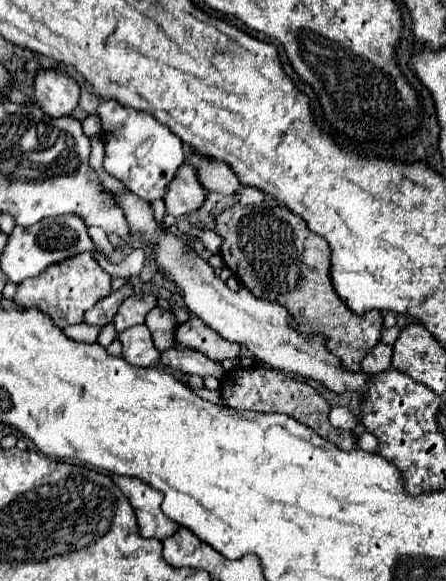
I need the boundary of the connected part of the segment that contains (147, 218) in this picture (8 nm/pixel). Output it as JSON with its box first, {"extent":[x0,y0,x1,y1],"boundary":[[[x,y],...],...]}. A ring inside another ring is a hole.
{"extent":[114,191,372,399],"boundary":[[[128,191],[124,195],[114,195],[114,197],[126,211],[130,231],[132,233],[140,231],[148,241],[156,243],[158,263],[166,271],[168,279],[174,281],[184,291],[184,303],[192,315],[200,317],[210,329],[220,333],[224,339],[246,345],[258,361],[262,361],[264,365],[276,371],[284,371],[294,377],[300,375],[306,379],[320,381],[334,393],[354,393],[360,399],[366,397],[372,377],[366,373],[354,373],[354,371],[344,369],[342,361],[328,351],[326,335],[298,331],[290,323],[292,315],[288,315],[284,307],[276,303],[268,303],[264,299],[256,299],[246,287],[242,287],[240,291],[228,289],[228,285],[220,277],[214,275],[214,269],[206,261],[202,261],[186,243],[176,239],[172,233],[158,231],[158,225],[154,221],[152,207],[148,201]]]}

